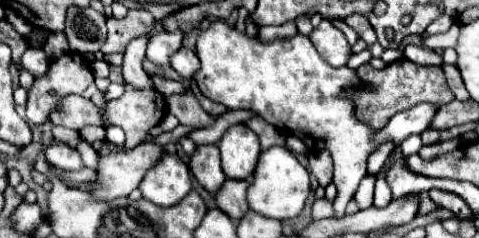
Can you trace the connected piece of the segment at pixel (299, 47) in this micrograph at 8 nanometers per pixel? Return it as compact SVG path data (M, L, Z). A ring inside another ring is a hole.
M216 20L208 30L202 30L196 46L202 66L194 80L206 98L224 104L228 110L254 110L282 132L304 132L308 138L324 142L334 160L332 182L338 186L334 198L336 218L345 215L346 204L354 198L360 180L368 174L368 156L384 142L400 144L410 134L426 130L436 110L430 104L418 104L392 116L384 128L372 130L366 122L358 120L356 104L352 100L356 88L360 90L360 86L364 86L358 72L348 66L330 68L318 56L310 38L302 34L262 44Z

